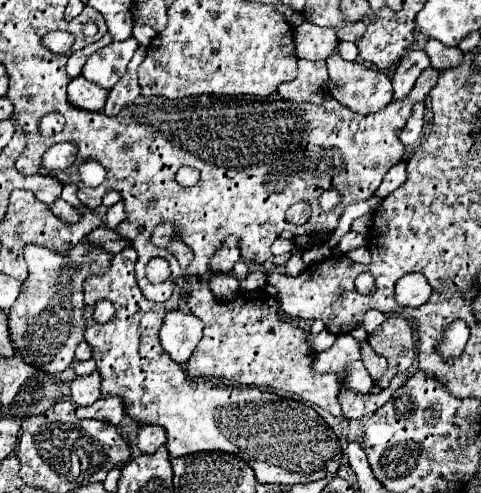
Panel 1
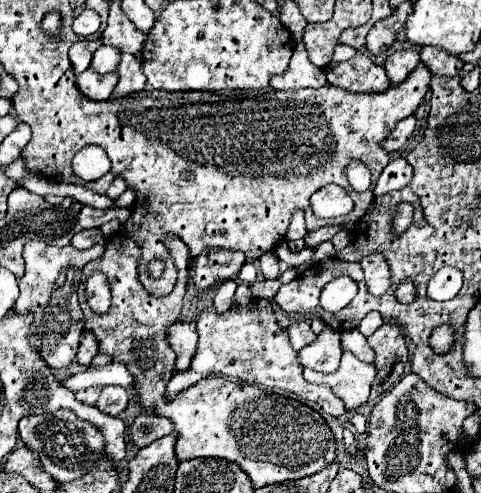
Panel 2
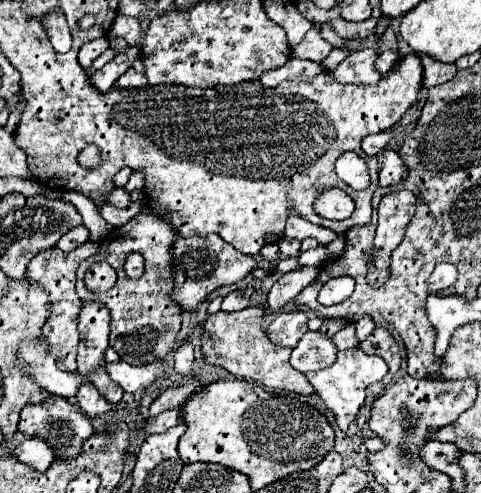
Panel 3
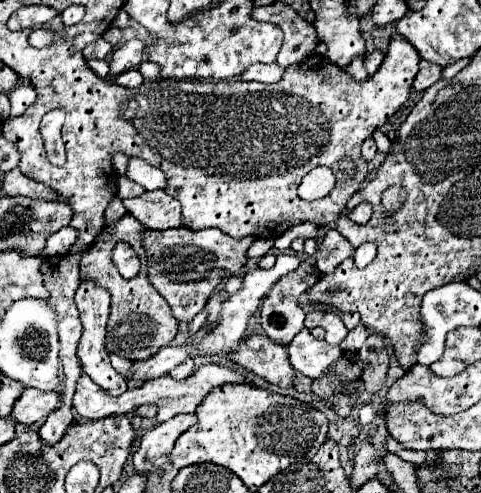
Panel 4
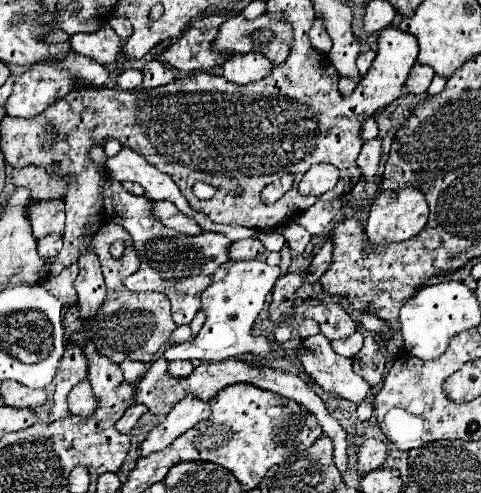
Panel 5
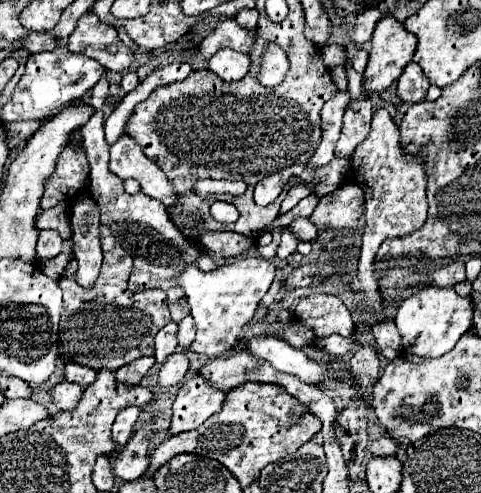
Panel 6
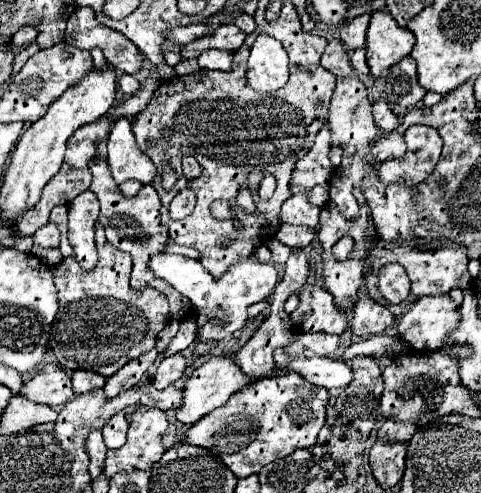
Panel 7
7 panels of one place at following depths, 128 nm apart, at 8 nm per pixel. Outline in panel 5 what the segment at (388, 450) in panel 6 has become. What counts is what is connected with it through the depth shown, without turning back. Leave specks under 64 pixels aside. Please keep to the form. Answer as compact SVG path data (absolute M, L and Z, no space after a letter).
M374 438L366 440L358 450L358 470L360 470L360 474L366 474L370 470L380 468L386 462L386 458L388 458L388 448L386 448L384 442L374 440Z

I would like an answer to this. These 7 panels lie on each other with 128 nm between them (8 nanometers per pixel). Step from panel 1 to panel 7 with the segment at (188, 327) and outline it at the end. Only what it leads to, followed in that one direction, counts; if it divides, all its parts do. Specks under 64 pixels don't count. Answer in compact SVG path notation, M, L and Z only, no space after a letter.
M174 354L174 356L168 356L160 362L158 370L156 370L156 376L152 380L152 386L156 390L162 390L166 386L170 386L172 382L176 382L186 370L186 358L182 354Z

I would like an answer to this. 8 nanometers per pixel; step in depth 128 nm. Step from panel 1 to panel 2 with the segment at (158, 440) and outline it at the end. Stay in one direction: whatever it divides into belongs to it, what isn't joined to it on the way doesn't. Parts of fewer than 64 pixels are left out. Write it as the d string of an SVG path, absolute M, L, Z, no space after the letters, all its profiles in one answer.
M140 414L136 418L136 422L132 424L132 440L142 448L142 446L154 442L156 438L162 438L162 436L170 434L172 430L174 430L172 420L156 416L156 414L152 414L152 416Z

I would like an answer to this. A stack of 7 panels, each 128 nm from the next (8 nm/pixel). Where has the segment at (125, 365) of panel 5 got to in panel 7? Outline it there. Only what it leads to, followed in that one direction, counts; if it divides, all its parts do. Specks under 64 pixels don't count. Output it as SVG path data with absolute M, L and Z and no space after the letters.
M152 348L152 350L146 352L144 356L128 362L128 364L126 364L120 372L116 372L114 376L110 376L110 378L106 380L106 386L104 386L106 398L112 400L112 398L118 396L120 392L126 392L126 390L134 388L134 386L142 380L142 374L154 364L156 356L158 356L158 350Z

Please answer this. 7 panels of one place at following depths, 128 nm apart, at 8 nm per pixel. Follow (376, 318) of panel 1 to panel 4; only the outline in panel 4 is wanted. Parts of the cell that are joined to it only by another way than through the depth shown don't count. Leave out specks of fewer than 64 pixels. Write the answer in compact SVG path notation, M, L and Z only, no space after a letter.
M356 326L354 330L350 330L348 332L348 336L340 342L340 348L342 348L342 352L350 352L350 354L354 354L354 352L358 352L360 350L360 346L364 344L364 340L368 338L368 330L366 330L366 326Z

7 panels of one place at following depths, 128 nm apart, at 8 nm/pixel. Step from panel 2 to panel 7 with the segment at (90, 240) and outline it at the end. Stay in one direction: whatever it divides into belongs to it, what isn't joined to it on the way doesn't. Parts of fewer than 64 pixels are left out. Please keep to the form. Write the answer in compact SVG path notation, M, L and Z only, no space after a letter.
M48 222L46 226L42 226L34 236L32 236L34 244L40 244L44 248L54 248L60 244L60 232L56 228L54 222Z

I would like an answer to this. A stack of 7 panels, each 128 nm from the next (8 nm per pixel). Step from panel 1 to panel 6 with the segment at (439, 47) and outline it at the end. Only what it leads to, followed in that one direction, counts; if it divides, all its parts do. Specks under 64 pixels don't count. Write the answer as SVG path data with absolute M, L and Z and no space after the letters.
M410 62L396 82L396 94L400 100L414 104L414 102L420 102L426 98L428 86L430 84L428 84L428 78L424 76L422 68L416 62Z

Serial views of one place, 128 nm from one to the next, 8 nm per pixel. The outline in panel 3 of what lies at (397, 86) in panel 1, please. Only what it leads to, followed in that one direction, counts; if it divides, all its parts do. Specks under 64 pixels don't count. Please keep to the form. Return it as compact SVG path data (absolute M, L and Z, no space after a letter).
M386 50L386 52L378 54L378 58L376 58L376 70L378 70L382 76L388 74L390 68L394 66L394 62L398 62L398 58L400 58L400 54L398 54L398 52L392 52L392 50Z

